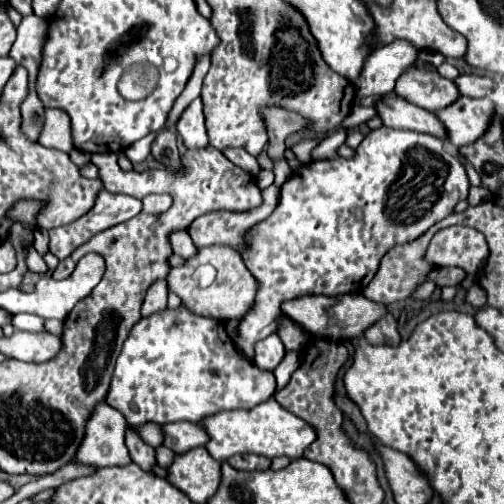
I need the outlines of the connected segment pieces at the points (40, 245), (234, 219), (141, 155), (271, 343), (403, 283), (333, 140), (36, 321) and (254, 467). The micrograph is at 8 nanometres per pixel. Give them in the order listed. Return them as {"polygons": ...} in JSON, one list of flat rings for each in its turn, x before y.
{"polygons":[[[36,228,34,231,34,248,40,255,44,255,49,252,49,233,48,230,42,228]],[[270,185,262,191,264,203,246,213,230,213,230,211,212,211,208,215,202,215,196,219,196,223,190,225,190,237,196,247,210,247,210,245,228,245,236,251,242,251,246,247,246,235,248,231,264,221,278,205,280,191]],[[160,131,152,133,152,135,146,135,146,137,140,139,138,143,132,143,132,147,130,147,130,151,128,151,128,159,130,159,132,163,142,163,142,161,150,155,150,145,152,145,152,141,156,139,158,133,160,133]],[[276,333,268,335,266,339,262,339,260,343,256,343,256,367,264,369,264,371,274,371,280,363,282,357,286,355,284,343,280,341,280,337]],[[464,211,462,213,452,213,448,215,448,219,442,219,440,223,432,225,426,235,420,235,420,239,414,239,412,243,404,243,404,245,396,245,392,247,392,251,388,251,384,255,384,259,380,261,380,269,378,273,374,275,372,283,364,289,364,295,376,303,394,303,394,301,400,301,400,299,408,299,408,295,416,289,418,283,424,281,424,275,432,269,430,263,424,263,424,251,432,239,432,235,438,231,438,229,444,229,444,227,450,227,450,225,464,225]],[[338,129,332,135,324,137,314,149,312,149,312,161,322,161,322,159,334,159,338,157,338,147,344,145,346,131]],[[26,313,14,315,12,325,14,325,16,329,20,329,20,331,30,331,30,333,46,333,44,319,36,317,36,315,26,315]],[[232,455,228,463,234,469,244,469,244,471,264,471,270,467,270,459,260,455]]]}

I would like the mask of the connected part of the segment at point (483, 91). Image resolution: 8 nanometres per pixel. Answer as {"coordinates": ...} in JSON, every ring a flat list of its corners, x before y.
{"coordinates":[[460,75,456,79,456,85,466,97,488,97,496,89,494,79,484,75]]}

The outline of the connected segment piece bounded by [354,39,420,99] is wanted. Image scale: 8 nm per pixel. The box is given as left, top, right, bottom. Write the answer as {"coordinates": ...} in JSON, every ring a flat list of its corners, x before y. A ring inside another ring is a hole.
{"coordinates":[[404,39,392,41,376,49,364,63,360,77,356,79,356,99,366,95,382,95,394,91,396,79,416,63,418,49]]}

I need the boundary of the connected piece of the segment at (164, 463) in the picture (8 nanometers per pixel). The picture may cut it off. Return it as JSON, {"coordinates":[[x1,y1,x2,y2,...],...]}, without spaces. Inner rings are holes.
{"coordinates":[[164,445,158,447,158,465,160,465,160,467,168,469,168,467,172,465,174,457,176,457,176,453,174,453,172,449,168,449,168,447,164,447]]}

